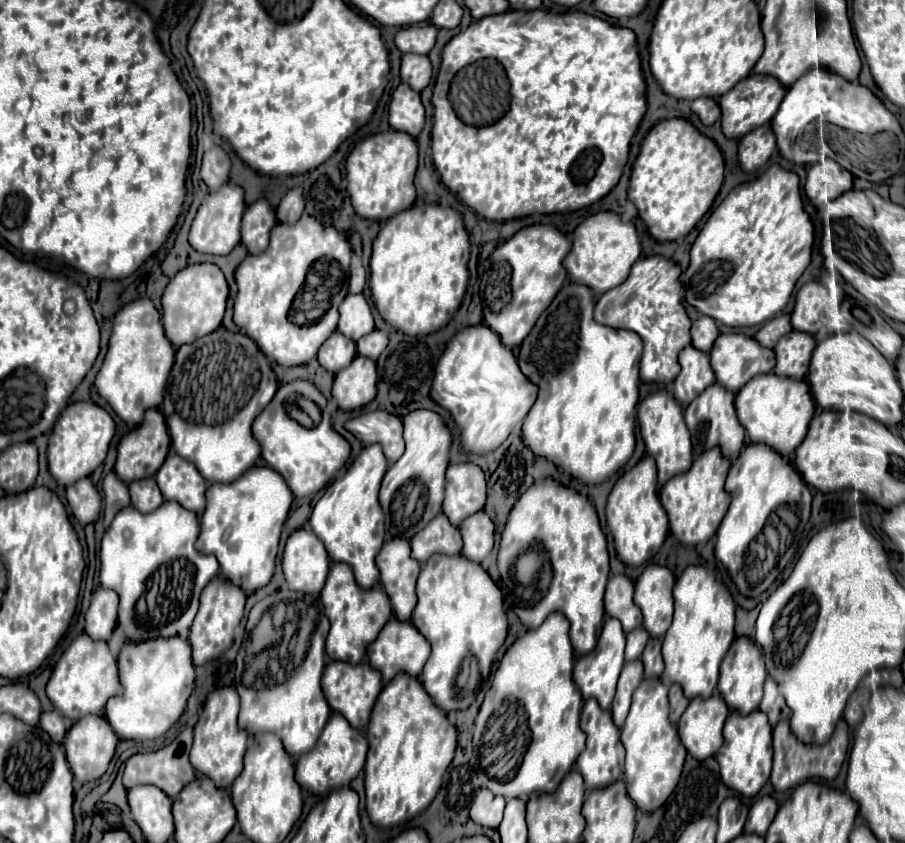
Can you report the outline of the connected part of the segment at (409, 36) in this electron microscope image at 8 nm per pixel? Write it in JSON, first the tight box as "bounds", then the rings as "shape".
{"bounds":[396,23,438,55],"shape":[[[430,23],[426,25],[414,25],[414,29],[402,29],[402,33],[396,33],[396,47],[400,53],[416,53],[416,55],[428,55],[430,49],[436,43],[438,29]]]}

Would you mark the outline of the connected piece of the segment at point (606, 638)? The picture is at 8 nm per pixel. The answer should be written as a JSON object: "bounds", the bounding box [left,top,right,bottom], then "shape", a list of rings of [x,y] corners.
{"bounds":[574,617,626,709],"shape":[[[606,617],[604,629],[598,641],[598,649],[594,653],[588,653],[586,657],[578,657],[574,665],[574,683],[578,685],[580,693],[584,699],[596,699],[602,709],[610,709],[612,699],[616,695],[616,683],[624,665],[624,645],[626,645],[626,635],[622,631],[622,625],[618,619]]]}

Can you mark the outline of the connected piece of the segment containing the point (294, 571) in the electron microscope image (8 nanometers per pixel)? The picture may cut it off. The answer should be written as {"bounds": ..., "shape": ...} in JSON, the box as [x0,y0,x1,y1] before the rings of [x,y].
{"bounds":[282,529,330,593],"shape":[[[300,529],[286,543],[282,569],[292,591],[320,593],[330,571],[330,557],[310,529]]]}

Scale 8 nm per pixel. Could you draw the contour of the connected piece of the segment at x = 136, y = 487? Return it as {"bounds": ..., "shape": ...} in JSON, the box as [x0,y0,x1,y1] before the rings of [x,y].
{"bounds":[130,479,164,513],"shape":[[[154,479],[132,481],[130,483],[130,495],[132,495],[132,505],[140,513],[150,513],[164,503],[164,497],[162,497]]]}

